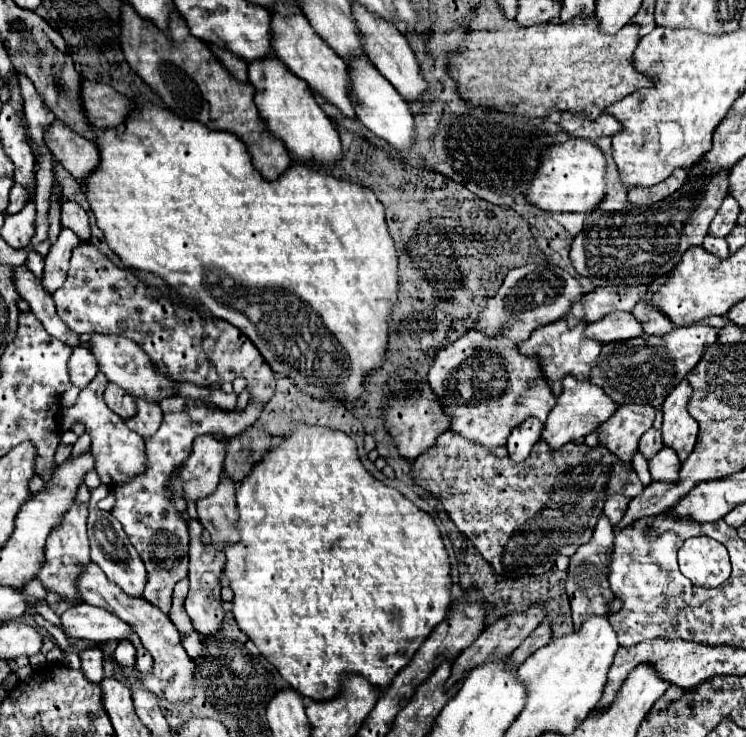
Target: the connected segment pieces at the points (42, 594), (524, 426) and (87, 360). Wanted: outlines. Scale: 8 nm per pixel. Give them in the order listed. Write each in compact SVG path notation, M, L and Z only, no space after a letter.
M38 579L31 580L31 582L28 582L27 586L25 586L23 591L27 595L35 597L37 599L45 599L47 595L46 589Z
M525 418L519 426L515 426L505 444L509 458L513 462L523 462L529 456L533 444L539 442L541 430L543 430L543 422L539 418Z
M83 346L75 348L73 354L71 354L71 360L69 360L69 374L71 374L73 386L83 390L97 374L95 356L87 348L83 348Z

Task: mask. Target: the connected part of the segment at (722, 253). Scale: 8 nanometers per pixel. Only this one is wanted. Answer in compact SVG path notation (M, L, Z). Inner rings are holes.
M705 236L705 242L703 242L703 248L711 254L715 254L717 258L725 260L727 254L729 254L729 248L727 248L727 242L723 238L711 238L711 236Z

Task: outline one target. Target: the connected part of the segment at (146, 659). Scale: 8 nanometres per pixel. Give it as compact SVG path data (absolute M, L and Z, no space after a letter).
M137 650L137 664L135 666L139 672L151 672L151 668L153 668L151 654L147 650Z

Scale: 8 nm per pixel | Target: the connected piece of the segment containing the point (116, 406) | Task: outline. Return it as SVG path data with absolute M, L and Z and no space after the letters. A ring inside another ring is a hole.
M113 382L107 384L107 390L105 390L105 404L115 410L117 416L121 416L123 420L129 420L135 416L135 400L131 394L127 394L123 388L115 386Z

